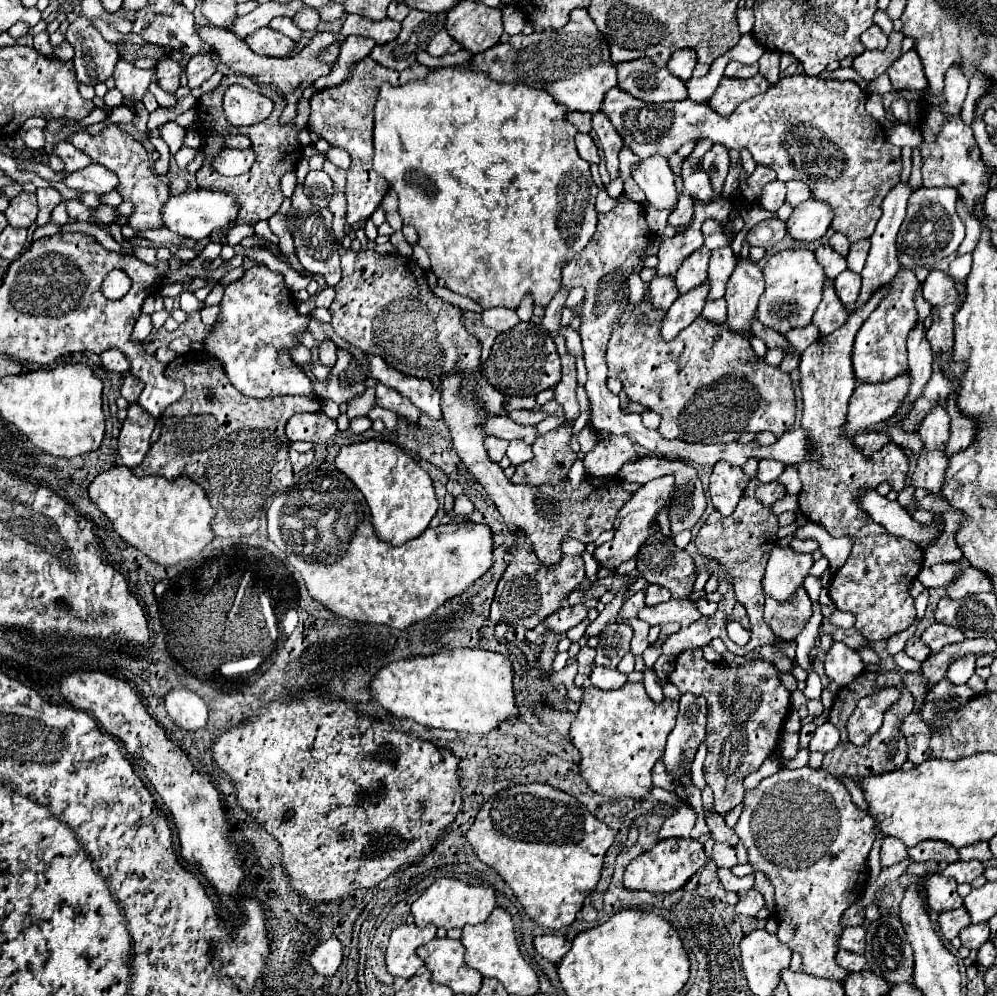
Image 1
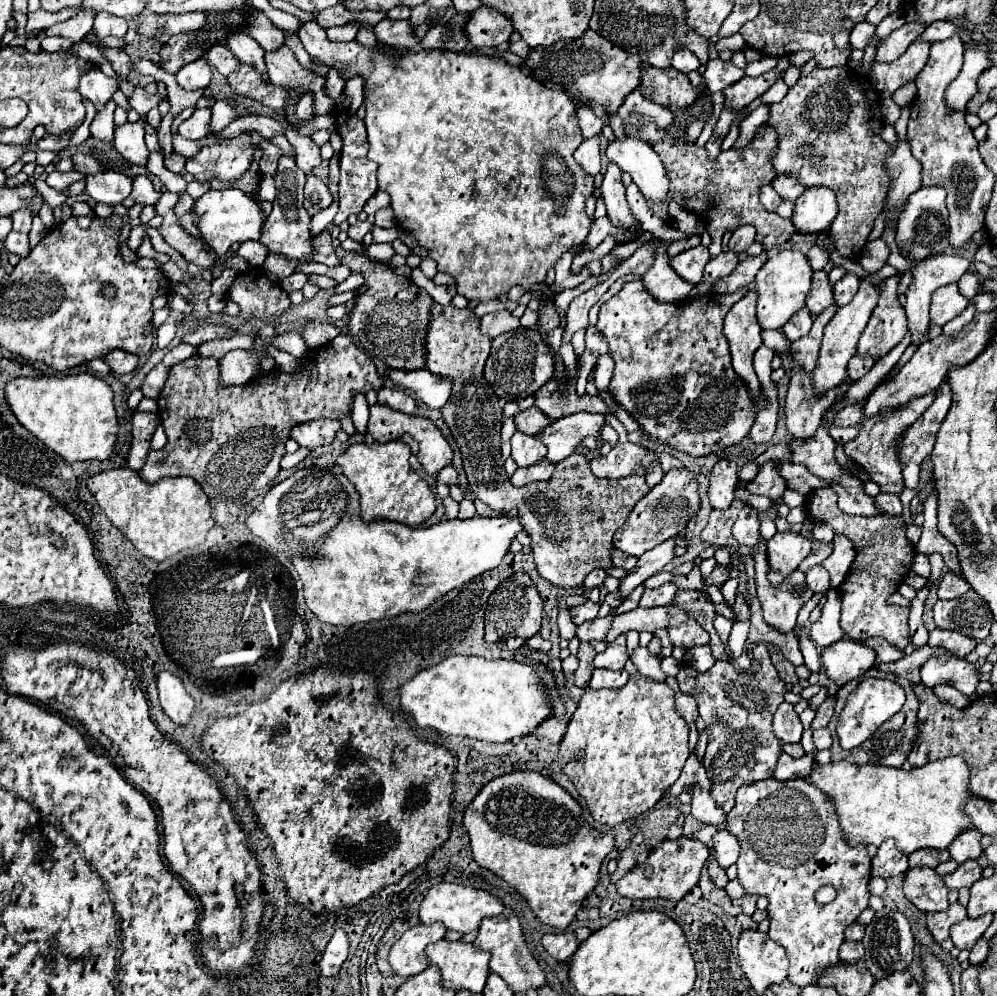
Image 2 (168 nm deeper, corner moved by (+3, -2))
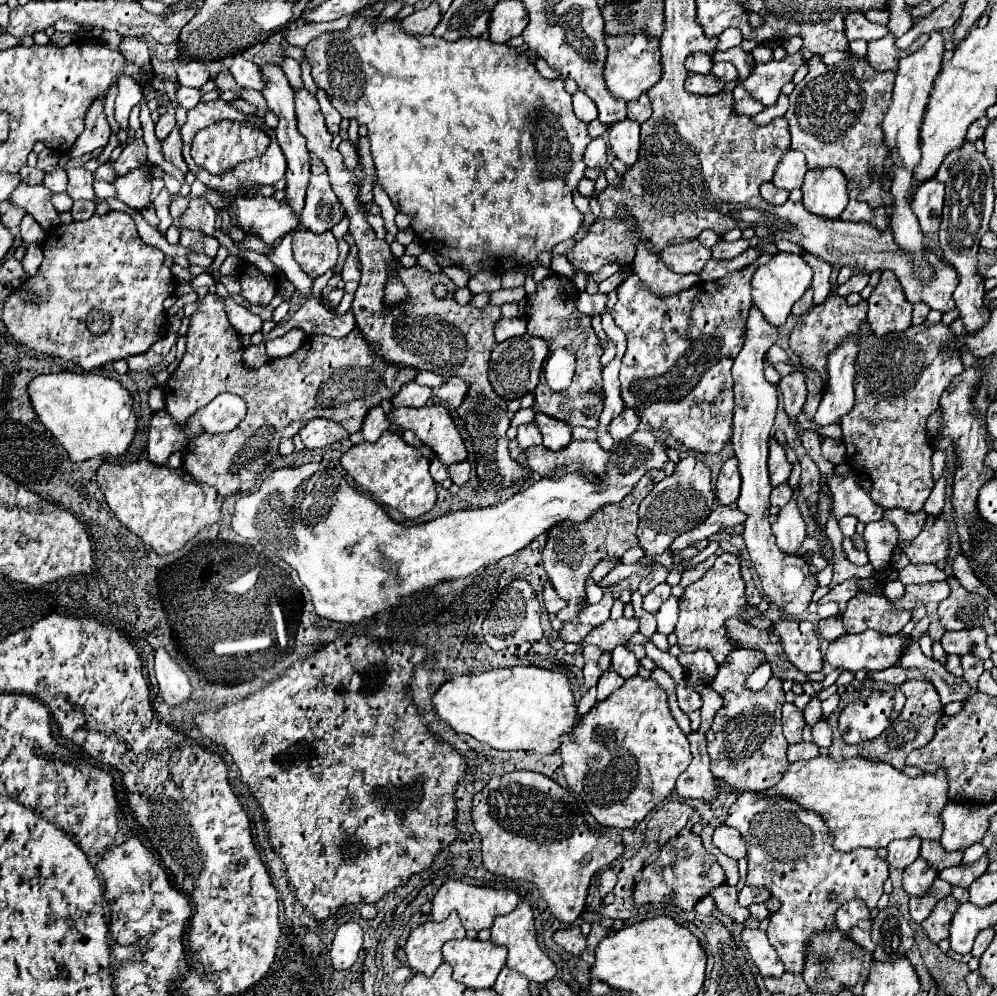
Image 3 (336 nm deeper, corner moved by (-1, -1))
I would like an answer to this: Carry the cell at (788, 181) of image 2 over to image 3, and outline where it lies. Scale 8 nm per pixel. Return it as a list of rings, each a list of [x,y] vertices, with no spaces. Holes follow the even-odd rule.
[[[789,150],[783,160],[779,162],[779,168],[775,170],[773,176],[773,184],[777,188],[783,188],[787,192],[801,188],[803,186],[803,178],[807,172],[807,164],[805,164],[805,156],[801,152]]]

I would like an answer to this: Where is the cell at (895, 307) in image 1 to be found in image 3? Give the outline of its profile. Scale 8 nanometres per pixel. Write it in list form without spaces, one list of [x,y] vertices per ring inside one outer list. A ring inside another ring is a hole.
[[[883,270],[879,284],[867,298],[869,312],[867,320],[875,336],[885,336],[889,332],[903,332],[911,326],[911,304],[891,270]]]

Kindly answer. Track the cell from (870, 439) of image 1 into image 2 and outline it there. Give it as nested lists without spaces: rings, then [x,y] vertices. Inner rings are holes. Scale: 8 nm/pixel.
[[[937,389],[931,391],[931,393],[925,393],[923,397],[913,397],[911,401],[907,401],[905,405],[899,405],[895,409],[885,409],[883,413],[879,413],[875,417],[865,417],[865,413],[863,413],[863,405],[865,405],[867,397],[869,395],[865,395],[861,401],[855,401],[853,405],[843,407],[835,417],[837,419],[835,425],[839,425],[839,427],[859,425],[857,437],[843,445],[847,457],[851,457],[857,465],[861,465],[865,469],[869,478],[879,485],[881,492],[899,495],[905,489],[903,475],[901,475],[901,465],[899,465],[899,439],[923,415],[923,411],[935,401]]]

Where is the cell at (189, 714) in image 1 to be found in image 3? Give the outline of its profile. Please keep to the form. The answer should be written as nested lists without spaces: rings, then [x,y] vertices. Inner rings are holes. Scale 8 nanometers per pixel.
[[[159,648],[155,652],[155,676],[159,682],[159,692],[169,706],[181,706],[191,698],[191,684],[183,668],[171,660],[171,656]]]

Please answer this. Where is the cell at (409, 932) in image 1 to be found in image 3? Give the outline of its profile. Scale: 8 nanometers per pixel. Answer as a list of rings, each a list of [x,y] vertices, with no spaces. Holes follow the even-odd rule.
[[[451,912],[443,922],[425,922],[417,926],[403,948],[407,952],[407,966],[431,976],[443,962],[441,946],[453,938],[465,938],[465,928],[459,924],[455,912]]]

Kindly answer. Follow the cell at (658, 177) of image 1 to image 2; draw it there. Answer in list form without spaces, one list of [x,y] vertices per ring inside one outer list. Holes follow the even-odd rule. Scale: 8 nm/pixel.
[[[637,137],[613,139],[605,151],[607,159],[621,171],[633,177],[633,183],[651,201],[663,201],[667,197],[667,173],[653,147]]]

